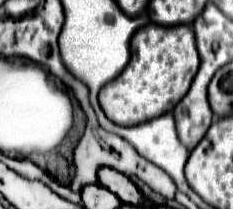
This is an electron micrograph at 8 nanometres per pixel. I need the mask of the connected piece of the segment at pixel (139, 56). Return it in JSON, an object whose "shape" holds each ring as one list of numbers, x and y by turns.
{"shape":[[147,24,131,38,131,60,125,70,99,92,99,104,105,116,123,126,153,120,171,112,175,104,187,94,199,68,199,54,195,48,195,34,191,26,157,26]]}

